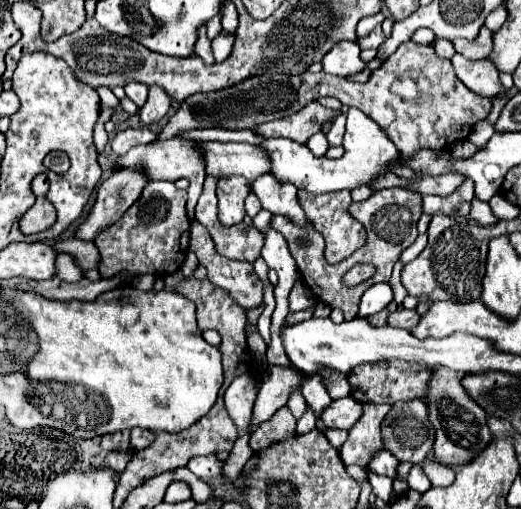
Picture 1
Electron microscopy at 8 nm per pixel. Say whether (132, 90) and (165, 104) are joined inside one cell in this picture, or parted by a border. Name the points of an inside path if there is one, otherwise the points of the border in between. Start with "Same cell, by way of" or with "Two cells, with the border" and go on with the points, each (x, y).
Two cells, with the border (140, 108), (143, 107), (143, 105), (145, 105), (145, 103), (147, 102), (149, 87)

